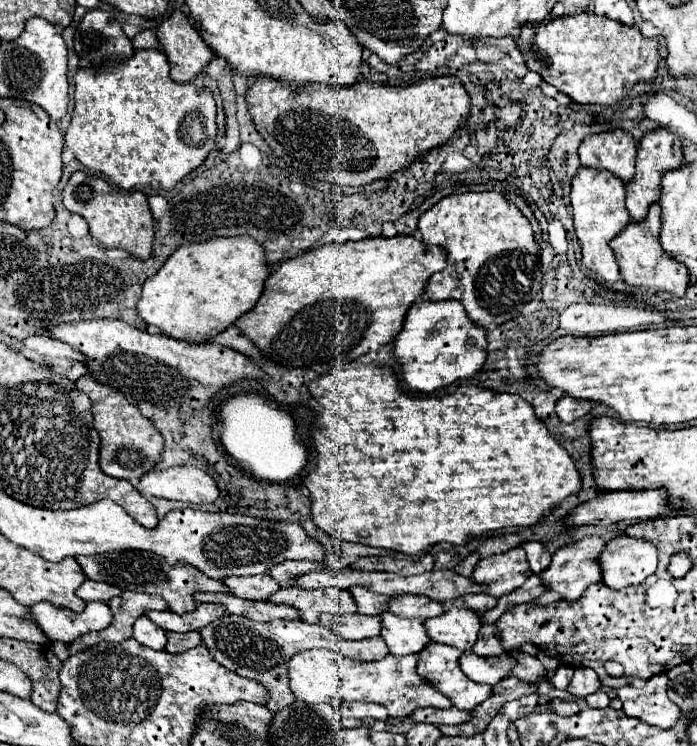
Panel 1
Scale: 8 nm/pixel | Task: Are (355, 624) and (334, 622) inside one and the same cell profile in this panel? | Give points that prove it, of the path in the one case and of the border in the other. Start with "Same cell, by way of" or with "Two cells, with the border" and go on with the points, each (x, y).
Same cell, by way of (353, 622)

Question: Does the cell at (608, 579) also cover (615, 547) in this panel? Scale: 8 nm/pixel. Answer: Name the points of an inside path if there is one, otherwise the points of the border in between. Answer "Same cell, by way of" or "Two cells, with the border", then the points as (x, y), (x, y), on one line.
Same cell, by way of (616, 563)

